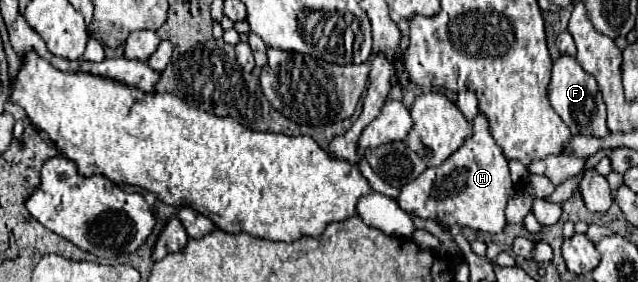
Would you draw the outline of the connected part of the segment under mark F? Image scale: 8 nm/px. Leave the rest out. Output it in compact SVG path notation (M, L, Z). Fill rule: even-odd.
M561 55L555 63L553 63L553 77L551 83L547 87L547 97L551 107L557 111L557 115L567 123L567 127L571 129L573 135L581 133L581 135L607 135L607 123L605 123L605 103L601 99L597 81L593 75L585 73L583 67L577 63L575 57L569 55Z

